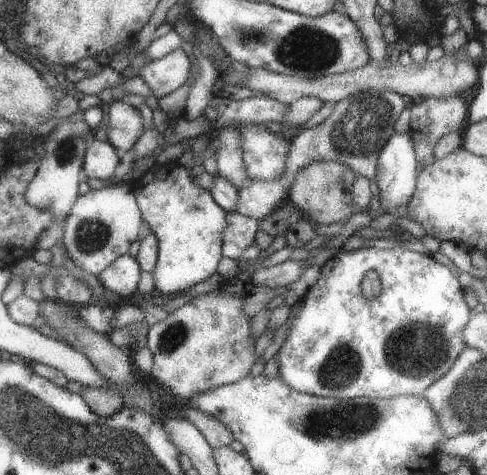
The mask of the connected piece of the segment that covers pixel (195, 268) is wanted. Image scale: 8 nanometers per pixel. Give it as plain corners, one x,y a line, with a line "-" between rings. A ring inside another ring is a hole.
176,161
155,164
134,184
145,220
160,240
160,259
154,270
156,294
170,298
185,294
219,270
230,223
230,212
218,203
210,190
191,179
189,169

